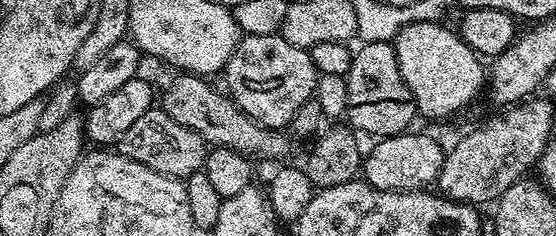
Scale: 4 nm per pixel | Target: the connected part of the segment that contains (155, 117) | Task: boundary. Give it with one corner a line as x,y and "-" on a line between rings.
153,107
126,130
126,135
122,135
118,142
118,152
124,157
134,159
134,163
150,167
150,171
158,171
167,177
187,179
203,170
206,146
201,137
190,131
190,127
174,123
174,119
170,119
170,115
166,115
163,108

